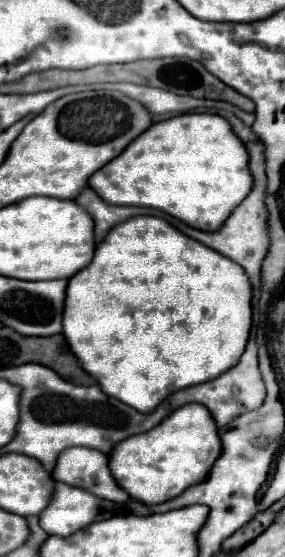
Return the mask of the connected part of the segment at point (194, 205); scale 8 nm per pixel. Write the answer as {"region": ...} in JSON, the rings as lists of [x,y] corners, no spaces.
{"region":[[[187,113],[153,123],[119,157],[99,169],[89,179],[89,185],[109,205],[153,207],[195,229],[217,231],[217,227],[221,227],[221,223],[225,223],[225,219],[233,213],[233,207],[245,199],[249,187],[253,187],[253,177],[249,175],[249,151],[245,151],[245,143],[233,135],[233,127],[229,127],[227,119],[209,113]]]}

